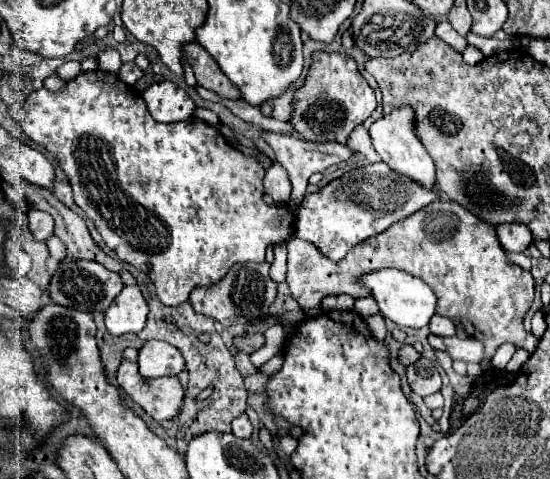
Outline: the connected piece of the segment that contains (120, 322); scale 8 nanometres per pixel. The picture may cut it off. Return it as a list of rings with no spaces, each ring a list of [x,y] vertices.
[[[138,285],[124,287],[122,293],[112,301],[104,313],[104,323],[110,335],[140,333],[146,325],[148,305],[138,289]]]

